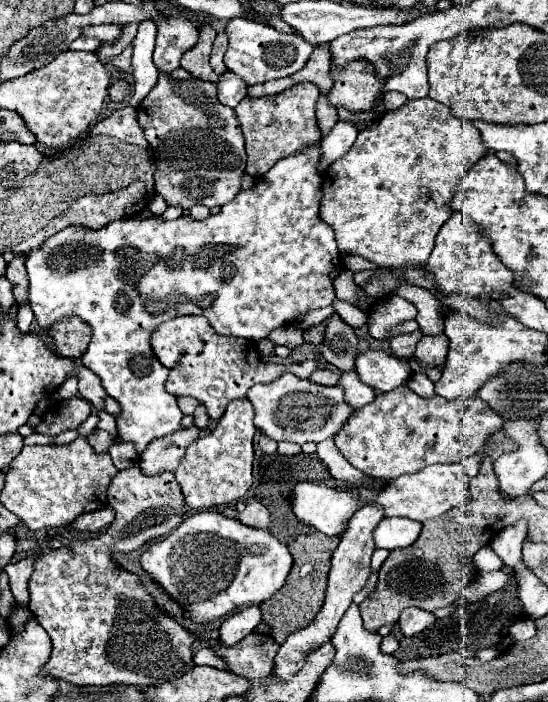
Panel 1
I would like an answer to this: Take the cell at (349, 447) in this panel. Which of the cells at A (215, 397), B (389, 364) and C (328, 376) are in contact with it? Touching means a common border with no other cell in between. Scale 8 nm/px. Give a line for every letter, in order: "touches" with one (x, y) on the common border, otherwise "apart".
A: apart
B: touches (394, 387)
C: apart

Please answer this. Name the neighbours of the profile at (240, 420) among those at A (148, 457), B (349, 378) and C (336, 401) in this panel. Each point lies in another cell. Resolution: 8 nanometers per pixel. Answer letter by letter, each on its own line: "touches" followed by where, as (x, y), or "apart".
A: touches (184, 452)
B: apart
C: touches (253, 411)

